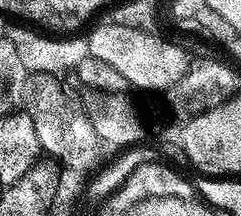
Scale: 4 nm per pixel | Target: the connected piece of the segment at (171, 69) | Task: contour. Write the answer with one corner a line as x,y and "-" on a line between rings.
102,21
89,34
88,57
103,60
103,64
111,64
119,76
137,90
158,90
164,92
172,88
191,67
191,57
181,46
160,38
157,32
123,28
123,24
111,24

